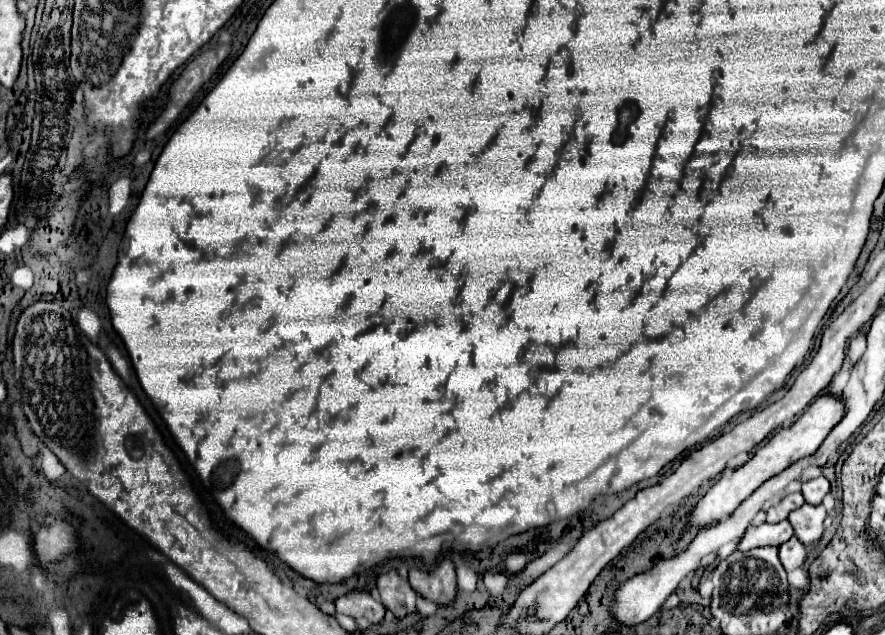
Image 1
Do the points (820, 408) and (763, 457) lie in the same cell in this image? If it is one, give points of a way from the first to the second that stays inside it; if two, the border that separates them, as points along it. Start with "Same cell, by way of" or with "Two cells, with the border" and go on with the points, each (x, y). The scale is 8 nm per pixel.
Same cell, by way of (809, 422), (799, 430)

